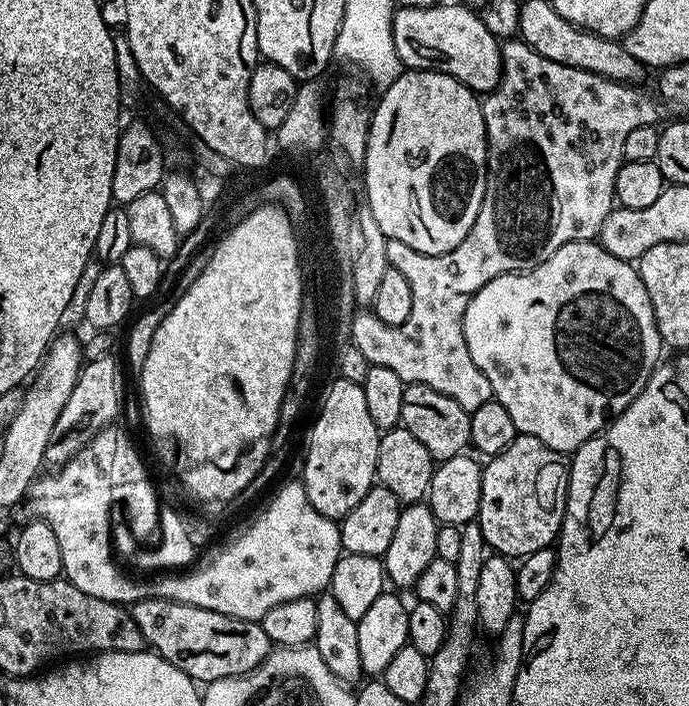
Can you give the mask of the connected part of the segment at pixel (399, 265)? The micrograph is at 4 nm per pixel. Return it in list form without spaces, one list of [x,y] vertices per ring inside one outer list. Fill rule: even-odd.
[[[519,38],[503,41],[500,60],[504,63],[500,71],[500,84],[493,92],[487,93],[483,97],[480,105],[488,135],[488,181],[486,182],[486,194],[482,198],[482,206],[478,210],[478,218],[474,218],[474,226],[470,226],[470,234],[466,234],[466,238],[462,238],[462,242],[458,246],[454,246],[454,250],[438,255],[422,254],[418,250],[412,249],[411,246],[406,246],[406,242],[389,240],[389,265],[394,270],[401,272],[406,278],[406,282],[410,282],[410,294],[413,295],[410,318],[406,318],[406,322],[402,322],[398,326],[390,326],[378,319],[375,312],[371,310],[357,311],[353,318],[351,338],[351,343],[356,344],[358,350],[362,350],[362,354],[366,354],[369,365],[377,364],[386,366],[386,370],[394,370],[394,374],[398,374],[398,378],[402,378],[405,385],[430,386],[430,390],[438,390],[438,394],[446,394],[450,398],[454,398],[454,402],[458,402],[458,406],[462,406],[468,413],[478,410],[478,406],[493,399],[492,387],[486,374],[482,374],[482,370],[478,370],[478,366],[474,366],[474,358],[470,358],[470,350],[466,346],[464,315],[466,306],[470,306],[470,298],[474,298],[474,294],[478,294],[478,290],[482,290],[482,286],[486,286],[486,282],[490,282],[494,278],[505,276],[508,272],[528,272],[532,268],[537,268],[539,264],[546,262],[546,258],[550,258],[550,254],[554,254],[554,250],[566,246],[566,242],[599,237],[602,222],[606,222],[606,218],[612,213],[614,207],[616,175],[620,165],[625,163],[626,137],[632,131],[638,130],[638,126],[655,125],[656,119],[660,116],[659,102],[650,93],[643,92],[643,87],[602,78],[598,74],[578,70],[574,66],[562,66],[562,62],[550,62],[550,58],[542,58],[542,54],[535,52],[531,46]]]

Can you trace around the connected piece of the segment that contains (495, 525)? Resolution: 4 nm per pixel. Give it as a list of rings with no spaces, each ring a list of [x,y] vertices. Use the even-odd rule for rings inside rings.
[[[517,435],[506,450],[491,457],[482,468],[482,498],[478,521],[487,547],[509,558],[523,558],[557,543],[568,501],[569,461],[565,453],[555,452],[533,436]]]

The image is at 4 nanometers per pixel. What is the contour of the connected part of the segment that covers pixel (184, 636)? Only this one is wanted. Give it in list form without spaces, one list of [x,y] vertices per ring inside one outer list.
[[[153,595],[147,596],[144,600],[137,600],[131,605],[130,615],[138,630],[144,635],[145,645],[166,662],[178,666],[178,670],[182,670],[197,682],[245,676],[247,672],[253,672],[274,647],[272,640],[266,638],[266,630],[262,630],[262,626],[257,621],[230,618],[226,614],[214,614],[214,610],[202,610],[189,604],[163,600]]]

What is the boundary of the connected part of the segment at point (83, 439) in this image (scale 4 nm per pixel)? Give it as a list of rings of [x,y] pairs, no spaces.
[[[115,355],[94,358],[81,367],[78,382],[74,382],[74,390],[70,390],[70,398],[66,398],[66,406],[62,406],[58,422],[54,422],[54,432],[50,434],[44,451],[44,463],[49,469],[63,468],[74,454],[88,447],[98,433],[105,431],[111,425],[108,423],[119,414],[120,403],[124,400],[124,372],[116,359]]]

